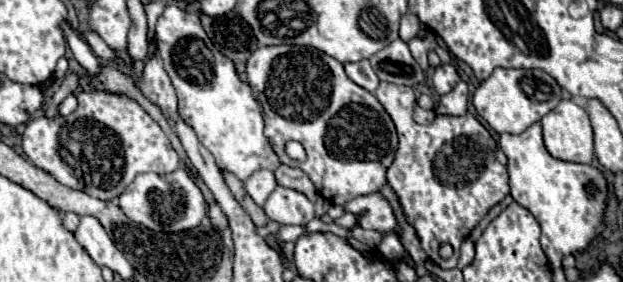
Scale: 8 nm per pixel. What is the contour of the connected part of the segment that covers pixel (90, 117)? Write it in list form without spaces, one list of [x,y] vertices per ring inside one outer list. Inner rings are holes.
[[[81,91],[79,107],[67,117],[53,117],[53,119],[33,119],[25,133],[23,133],[23,151],[25,155],[43,171],[51,173],[59,183],[85,191],[91,197],[111,201],[117,199],[123,189],[135,179],[135,175],[153,171],[159,175],[171,173],[179,167],[179,157],[173,151],[169,139],[161,131],[161,127],[141,109],[141,105],[127,95],[111,93],[111,91]]]

